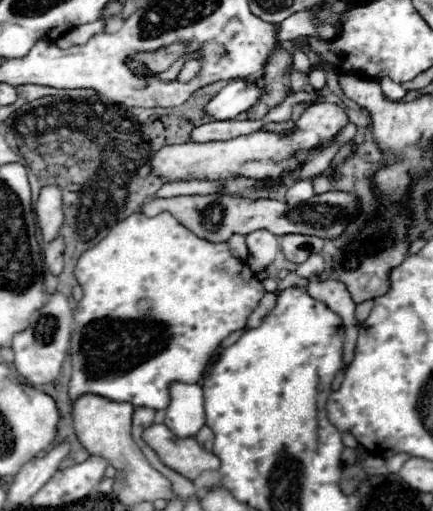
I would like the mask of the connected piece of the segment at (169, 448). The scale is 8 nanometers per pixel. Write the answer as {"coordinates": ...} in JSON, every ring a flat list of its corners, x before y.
{"coordinates":[[163,423,149,425,141,437,169,469,191,481,197,479,203,471,215,471,219,467,219,459,205,451,193,437,181,439]]}

